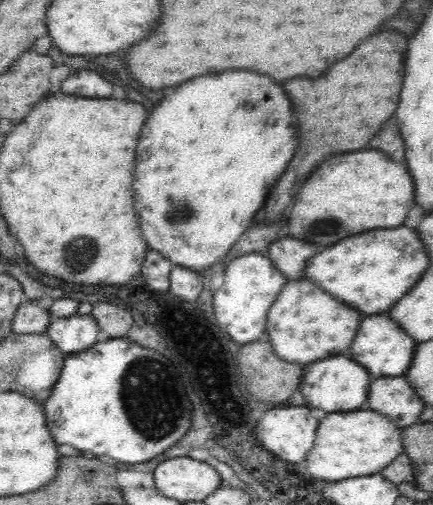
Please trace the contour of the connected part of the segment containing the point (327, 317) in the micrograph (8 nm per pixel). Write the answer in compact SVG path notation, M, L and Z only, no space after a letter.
M289 280L268 310L265 332L279 358L306 366L326 357L347 354L355 340L362 314L341 300L327 294L318 285L301 280Z

